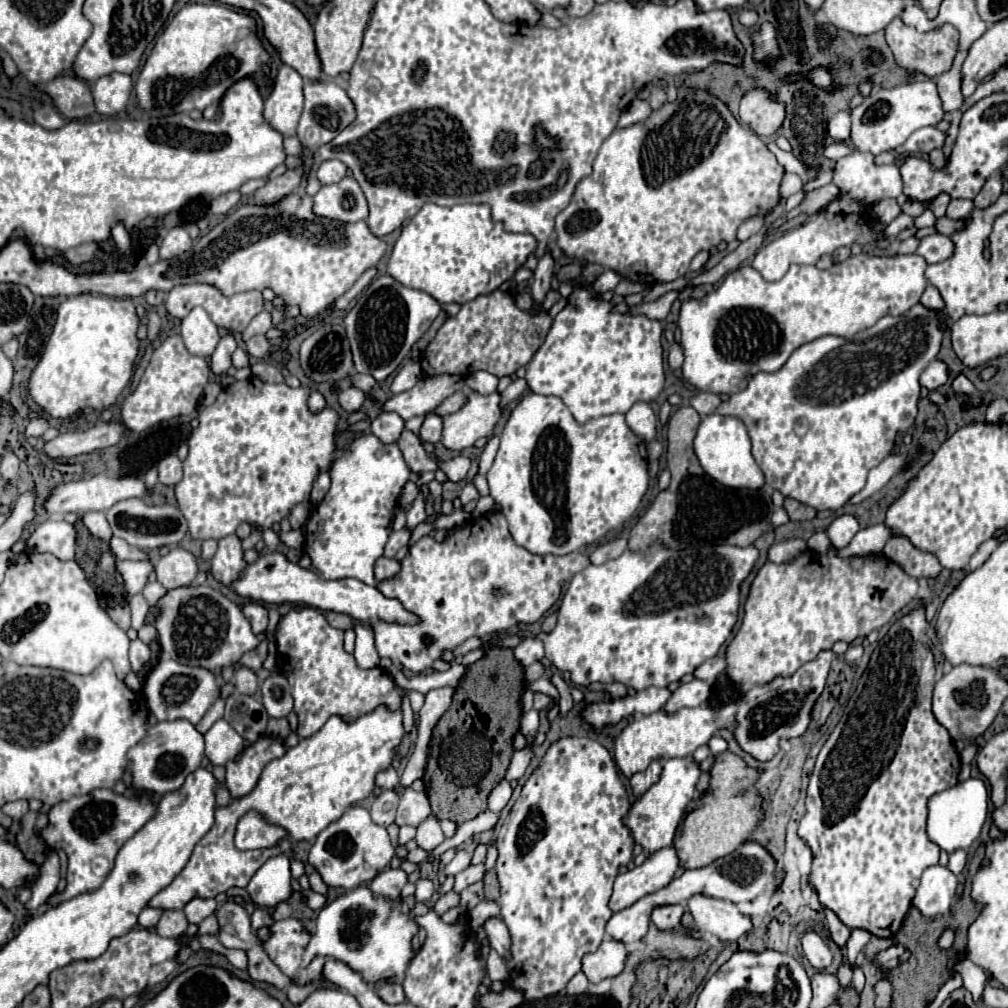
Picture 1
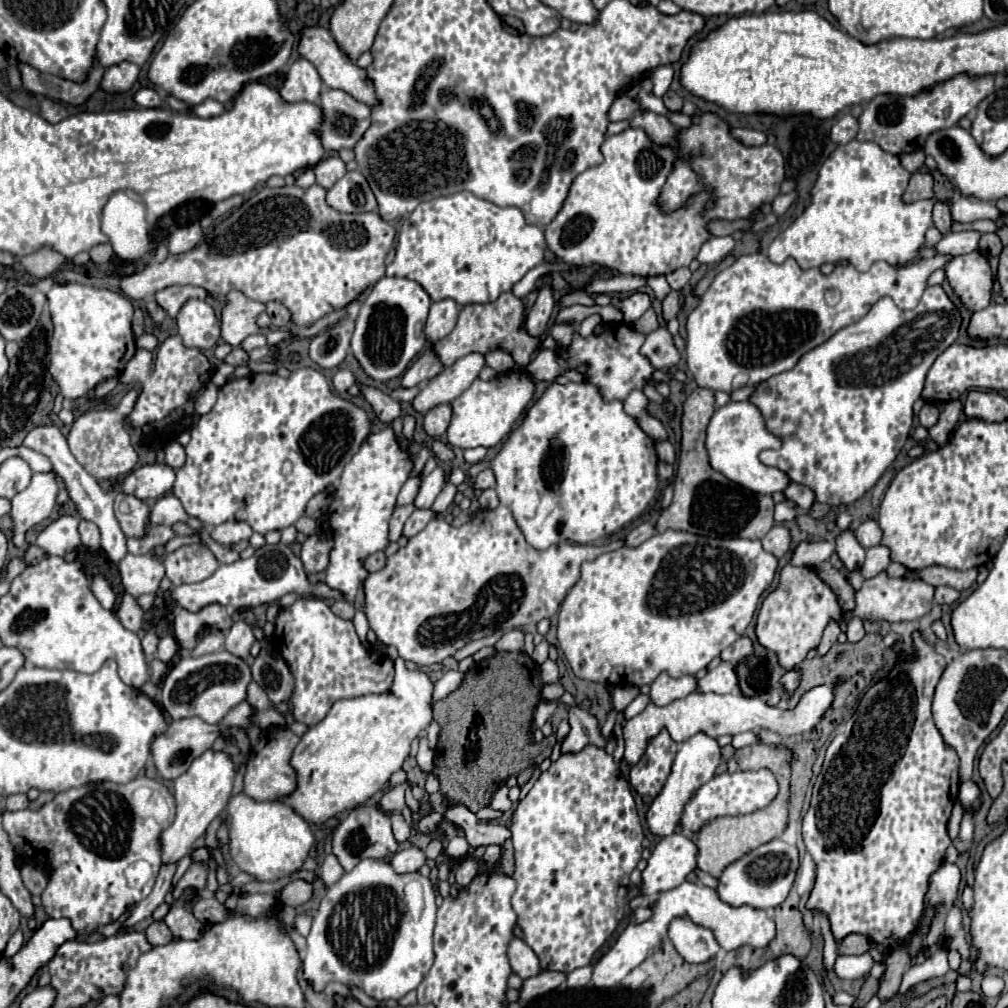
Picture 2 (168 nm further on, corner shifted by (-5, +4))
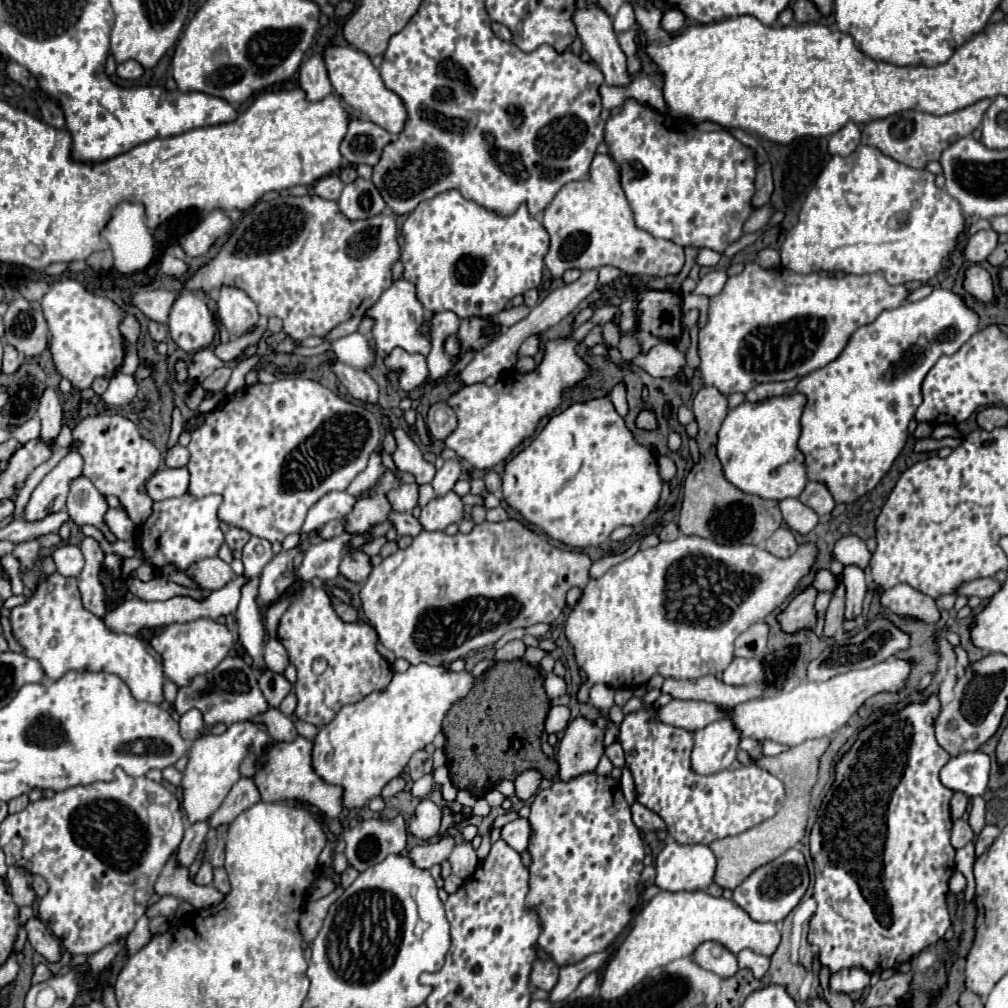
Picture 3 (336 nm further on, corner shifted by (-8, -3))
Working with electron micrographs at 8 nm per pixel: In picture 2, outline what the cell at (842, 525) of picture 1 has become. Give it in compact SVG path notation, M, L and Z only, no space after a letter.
M849 528L849 530L843 530L839 536L837 536L837 554L839 558L843 560L845 568L849 570L855 570L855 568L861 568L863 566L863 560L865 560L865 550L861 548L861 544L857 542L855 538L855 532Z

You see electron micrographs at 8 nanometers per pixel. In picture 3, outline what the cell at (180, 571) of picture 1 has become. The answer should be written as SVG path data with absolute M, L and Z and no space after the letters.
M218 557L212 559L202 559L196 565L192 565L188 569L188 575L206 591L216 591L222 589L226 583L230 583L234 579L234 573L230 569L228 563L224 563Z

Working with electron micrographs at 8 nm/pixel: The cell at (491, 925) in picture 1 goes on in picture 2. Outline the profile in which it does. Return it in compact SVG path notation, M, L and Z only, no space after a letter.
M513 938L507 946L507 956L511 962L511 968L517 976L521 978L531 978L535 974L541 972L539 968L539 960L535 958L533 950L521 940L521 938Z

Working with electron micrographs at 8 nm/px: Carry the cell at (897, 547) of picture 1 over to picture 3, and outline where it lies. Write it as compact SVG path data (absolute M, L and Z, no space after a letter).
M974 579L974 581L968 581L968 583L962 583L958 587L958 595L966 595L966 597L980 597L980 599L990 599L996 591L1002 589L1002 583L996 581L996 579Z

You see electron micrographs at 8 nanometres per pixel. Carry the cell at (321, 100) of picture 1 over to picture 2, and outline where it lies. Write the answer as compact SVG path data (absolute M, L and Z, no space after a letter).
M327 88L321 92L321 126L315 130L327 152L353 148L371 124L367 104L355 100L343 90Z

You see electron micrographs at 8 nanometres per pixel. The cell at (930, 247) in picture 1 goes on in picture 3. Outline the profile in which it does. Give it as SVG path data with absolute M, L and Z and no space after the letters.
M986 229L986 231L974 233L974 235L968 239L966 247L964 247L966 259L972 261L972 263L982 263L982 261L986 261L988 255L996 249L998 237L1000 237L1000 235L996 235L994 229Z

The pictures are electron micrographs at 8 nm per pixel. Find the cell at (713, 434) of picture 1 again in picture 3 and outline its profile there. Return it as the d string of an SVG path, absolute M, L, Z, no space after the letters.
M784 393L758 403L744 401L728 411L718 433L718 457L724 467L726 479L744 493L762 499L788 499L798 497L806 479L806 461L798 449L800 415L806 405L804 393Z

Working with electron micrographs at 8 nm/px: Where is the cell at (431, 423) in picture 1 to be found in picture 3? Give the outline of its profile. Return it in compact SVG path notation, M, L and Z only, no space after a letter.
M436 403L428 411L426 425L432 437L444 441L456 429L456 415L448 403Z

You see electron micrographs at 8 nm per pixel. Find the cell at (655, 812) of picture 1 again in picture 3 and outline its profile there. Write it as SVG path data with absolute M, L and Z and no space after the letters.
M722 717L708 723L704 729L698 729L692 751L692 769L696 773L710 775L730 767L736 759L740 737L742 733L730 717Z

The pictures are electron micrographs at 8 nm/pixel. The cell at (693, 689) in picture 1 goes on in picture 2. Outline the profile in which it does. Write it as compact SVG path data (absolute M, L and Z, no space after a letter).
M721 662L719 666L707 670L707 674L697 682L697 692L699 694L707 694L707 692L715 692L715 694L739 692L735 668L731 664Z

